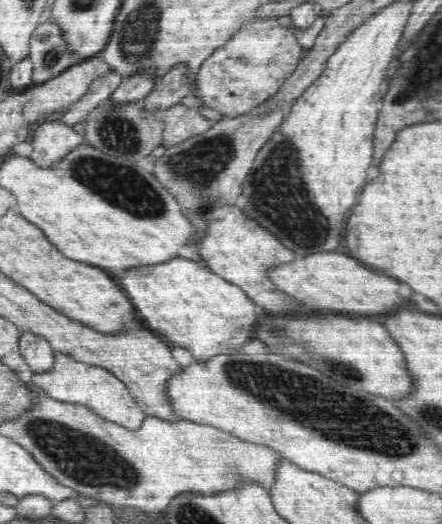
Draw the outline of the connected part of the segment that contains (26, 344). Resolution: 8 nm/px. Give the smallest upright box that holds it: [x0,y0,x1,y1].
[19,332,55,373]

